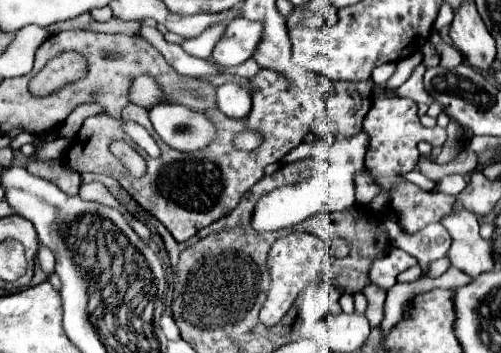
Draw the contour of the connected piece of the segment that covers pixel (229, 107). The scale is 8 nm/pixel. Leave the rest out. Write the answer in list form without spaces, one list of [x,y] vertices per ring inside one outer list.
[[[234,83],[220,85],[216,91],[216,99],[218,109],[232,119],[244,119],[252,107],[252,99],[248,97],[248,93]]]

